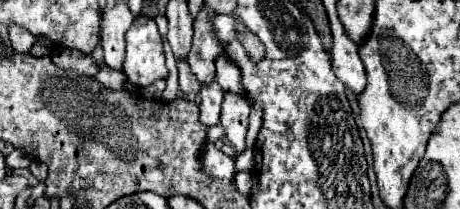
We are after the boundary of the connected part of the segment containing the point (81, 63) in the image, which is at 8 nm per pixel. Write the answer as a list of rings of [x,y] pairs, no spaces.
[[[72,49],[54,51],[52,61],[60,69],[70,69],[70,71],[76,71],[76,73],[82,73],[82,75],[92,75],[94,77],[98,73],[92,55],[78,53],[78,51],[72,51]]]

